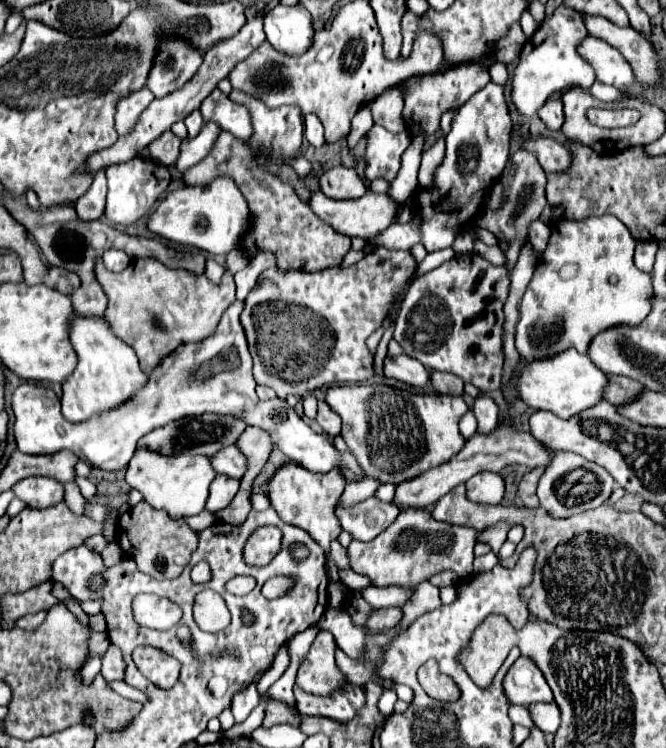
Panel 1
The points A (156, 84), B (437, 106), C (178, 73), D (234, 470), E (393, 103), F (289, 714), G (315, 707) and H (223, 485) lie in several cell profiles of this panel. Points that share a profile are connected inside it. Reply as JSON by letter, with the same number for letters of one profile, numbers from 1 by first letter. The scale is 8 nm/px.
{"A":1,"B":2,"C":1,"D":3,"E":4,"F":5,"G":6,"H":7}

